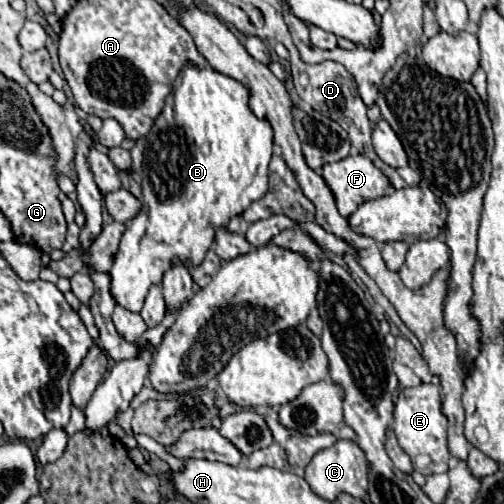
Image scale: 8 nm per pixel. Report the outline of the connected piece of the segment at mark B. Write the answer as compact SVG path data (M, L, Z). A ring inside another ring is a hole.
M186 66L182 68L182 72L178 74L176 82L174 82L174 90L172 94L166 98L166 106L162 110L162 114L156 118L150 134L146 136L146 152L144 152L144 164L142 164L142 204L144 208L140 210L140 214L136 218L130 220L130 224L126 226L126 232L120 240L120 250L114 258L114 266L110 270L110 278L112 278L112 296L116 298L116 302L132 312L140 312L142 310L142 304L144 304L144 298L150 290L150 286L154 284L160 284L162 282L162 276L166 270L170 270L176 262L190 262L194 266L202 264L208 248L212 246L214 242L214 236L216 236L216 230L218 228L226 228L230 218L234 216L240 216L252 202L260 200L266 190L268 190L268 162L272 158L272 126L266 122L266 120L260 120L252 114L250 106L248 106L248 90L244 88L244 84L240 84L238 80L234 78L228 78L220 72L214 72L212 68L196 68L196 66Z

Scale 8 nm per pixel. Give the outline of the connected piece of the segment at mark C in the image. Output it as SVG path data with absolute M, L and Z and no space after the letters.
M338 440L332 448L320 450L312 462L306 466L306 482L310 490L324 498L334 502L340 494L350 494L354 498L364 498L368 490L368 462L364 460L364 452L360 452L358 444L350 440Z

